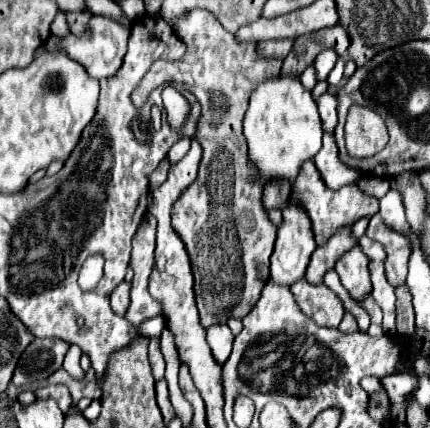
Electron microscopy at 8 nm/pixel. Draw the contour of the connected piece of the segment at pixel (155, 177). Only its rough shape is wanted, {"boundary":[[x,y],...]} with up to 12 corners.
{"boundary":[[166,157],[149,177],[150,188],[167,179],[170,161]]}

